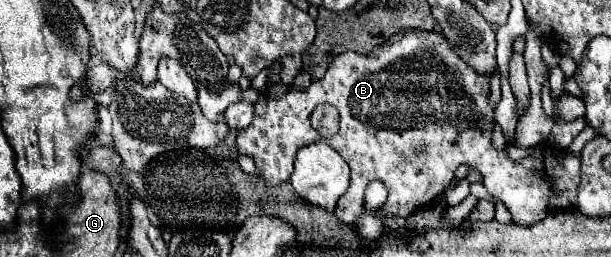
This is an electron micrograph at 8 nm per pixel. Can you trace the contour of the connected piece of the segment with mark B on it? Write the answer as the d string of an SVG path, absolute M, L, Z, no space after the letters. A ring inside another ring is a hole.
M409 29L393 35L385 43L373 47L371 53L355 53L345 51L337 55L327 69L323 79L311 81L307 89L289 89L279 99L259 95L255 101L255 115L247 131L237 135L237 155L249 155L255 161L259 177L269 185L277 187L291 177L293 171L293 157L299 147L315 141L329 143L349 165L351 181L343 197L335 205L335 215L343 223L355 223L359 215L365 211L365 187L369 181L377 179L383 181L387 187L387 201L375 211L377 217L381 215L395 215L395 217L409 217L419 207L431 205L437 197L445 192L455 177L455 171L463 163L471 165L483 175L485 187L491 195L501 199L505 207L511 211L513 221L519 225L533 225L535 221L543 219L553 209L567 209L577 205L577 185L579 185L579 157L567 155L563 157L561 165L557 157L535 149L535 157L523 161L511 161L503 151L493 149L491 145L491 131L493 131L493 107L487 103L489 93L489 77L471 71L455 51L447 47L447 39L443 33L421 33L419 29ZM329 103L337 107L341 115L341 127L333 137L317 137L317 131L311 127L311 113L317 105ZM411 147L427 147L427 155L423 159L415 159L411 155Z

